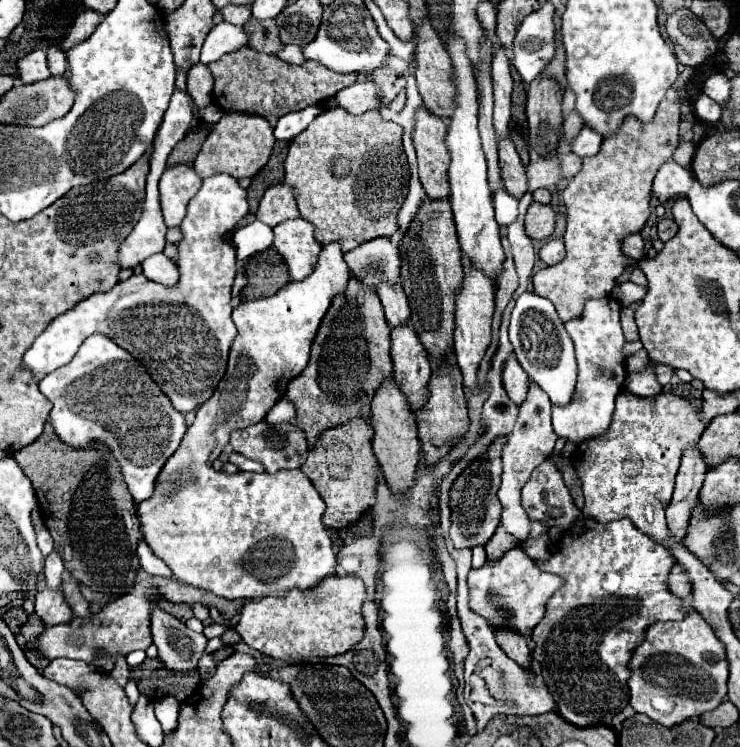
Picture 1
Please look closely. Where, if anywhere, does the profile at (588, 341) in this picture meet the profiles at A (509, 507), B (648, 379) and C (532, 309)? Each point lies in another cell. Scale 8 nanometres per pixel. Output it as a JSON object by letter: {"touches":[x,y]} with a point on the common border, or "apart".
{"A":{"touches":[551,422]},"B":{"touches":[624,382]},"C":{"touches":[576,366]}}

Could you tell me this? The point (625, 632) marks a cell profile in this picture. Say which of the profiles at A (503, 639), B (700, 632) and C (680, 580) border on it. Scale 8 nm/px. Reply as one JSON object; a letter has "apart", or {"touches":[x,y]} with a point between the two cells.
{"A":{"touches":[530,650]},"B":{"touches":[638,644]},"C":{"touches":[668,586]}}

